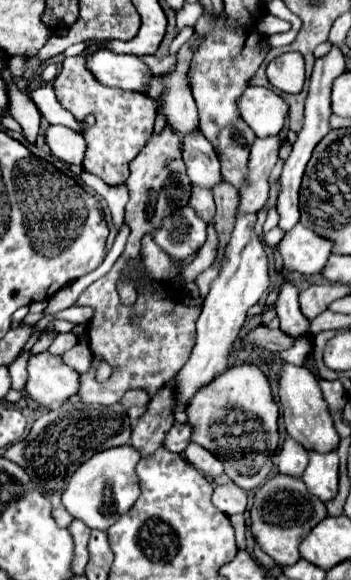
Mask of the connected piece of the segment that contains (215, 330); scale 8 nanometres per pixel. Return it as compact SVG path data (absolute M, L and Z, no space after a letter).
M245 214L238 216L236 226L232 232L232 240L226 250L226 262L220 268L220 276L212 282L210 294L204 300L202 314L198 318L198 336L196 346L184 364L184 368L174 378L174 398L178 408L186 408L188 400L204 388L204 384L210 384L216 376L220 376L226 366L228 358L234 350L234 344L238 340L240 328L244 326L246 312L250 306L254 306L266 292L270 278L268 278L268 258L264 252L264 242L254 232L257 215Z

